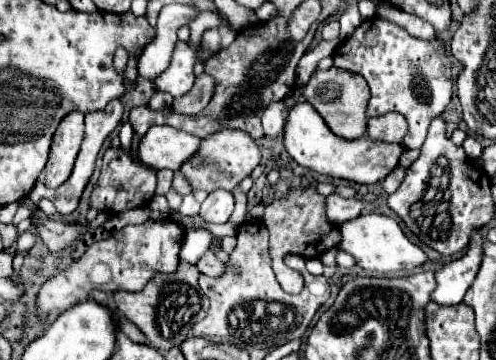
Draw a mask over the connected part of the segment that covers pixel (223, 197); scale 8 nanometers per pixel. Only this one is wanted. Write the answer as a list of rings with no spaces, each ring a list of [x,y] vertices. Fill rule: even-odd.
[[[218,189],[206,197],[200,209],[200,217],[206,223],[226,223],[234,211],[234,197],[230,191]]]

